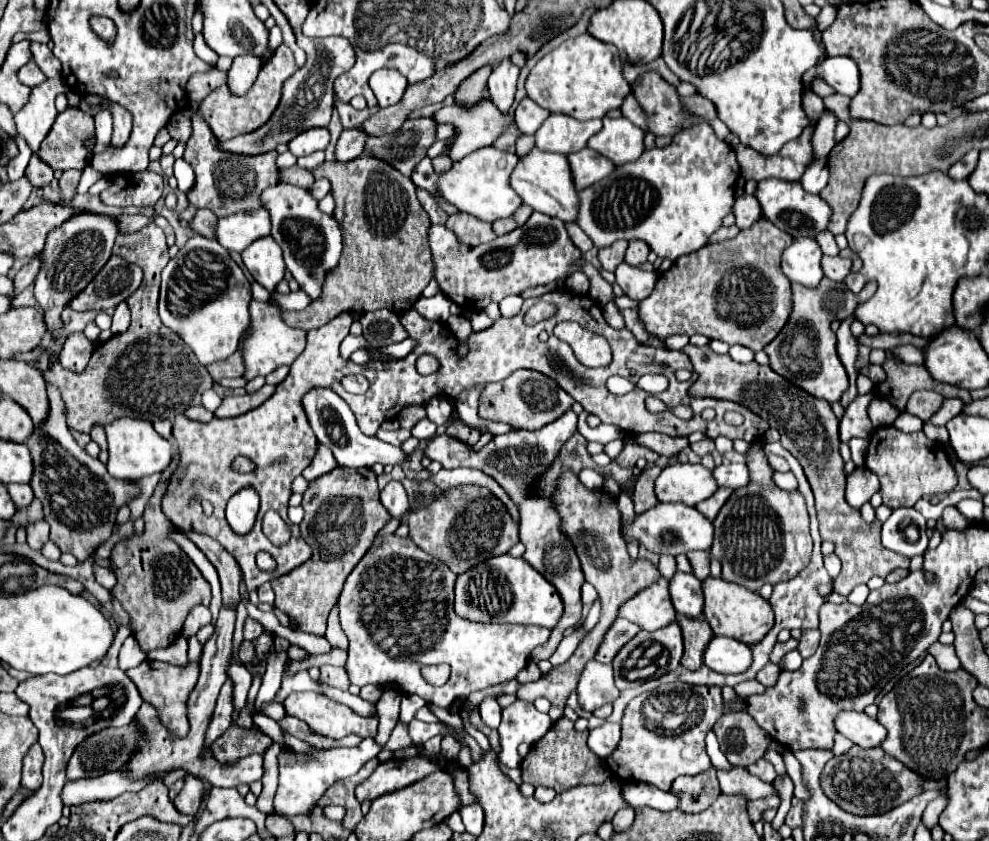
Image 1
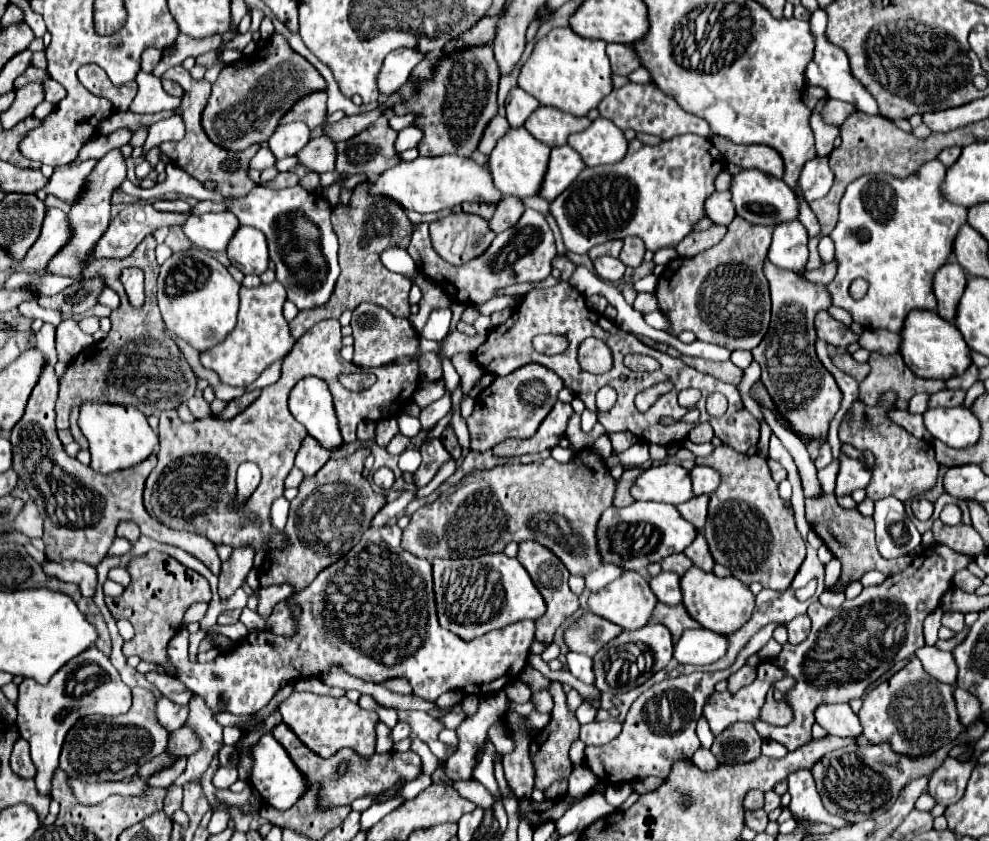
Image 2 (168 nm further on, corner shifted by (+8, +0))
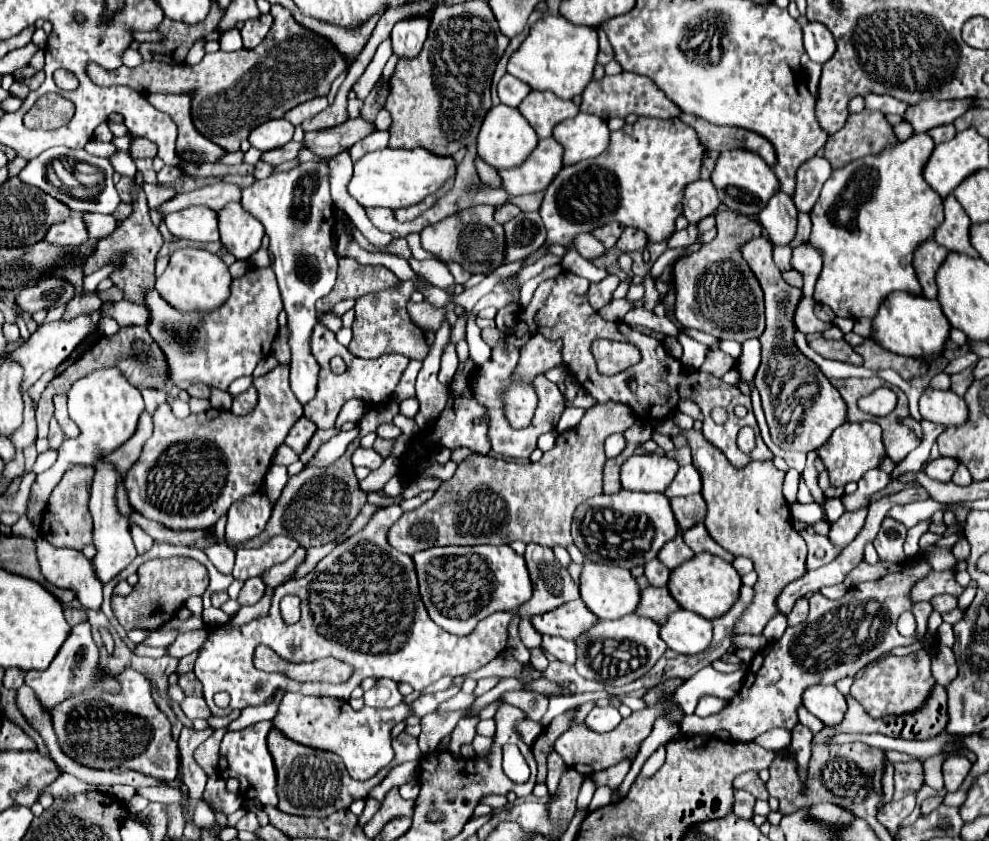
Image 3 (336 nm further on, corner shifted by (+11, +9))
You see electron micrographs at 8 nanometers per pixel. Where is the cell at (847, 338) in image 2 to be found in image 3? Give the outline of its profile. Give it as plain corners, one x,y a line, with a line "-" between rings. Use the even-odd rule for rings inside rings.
802,297
800,305
798,305
798,313
796,313
794,319
796,319
794,323
798,325
798,329
800,329
802,333
806,333
806,335
824,333
826,329
834,327
832,323
824,323
824,321
820,321
820,319
816,317
816,313
814,313
814,299
812,299
812,297

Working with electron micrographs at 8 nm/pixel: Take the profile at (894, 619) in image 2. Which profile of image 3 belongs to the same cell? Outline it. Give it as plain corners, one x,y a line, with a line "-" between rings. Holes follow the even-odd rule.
920,559
916,565
906,565
898,573
888,573
878,581
866,581
866,583
860,583
860,585
848,589
842,599
826,599
820,593
814,593
808,599
810,613
808,613
806,623
800,623
796,627
788,627
786,633
778,641
768,643
762,649
762,653
758,651
754,655
750,669
746,671
742,689
728,701
728,705
710,717
699,718
694,714
685,716
680,725
680,731
688,737
694,737
694,735
712,735
718,729
726,729
736,741
744,741
744,743
754,741
754,737
758,737
760,733
774,729
774,727
782,727
782,729
792,731
798,725
798,707
802,707
802,693
810,685
834,685
836,681
840,681
844,677
854,677
860,669
864,669
872,661
878,661
880,657
890,653
894,647
912,645
916,641
914,637
902,637
898,633
896,621
898,621
900,613
904,613
904,611
914,613
916,627
918,627
916,637
922,637
926,633
926,623
928,623
928,615
932,613
932,605
930,603
914,603
910,599
910,591
930,571
932,571
932,567
928,565
928,561

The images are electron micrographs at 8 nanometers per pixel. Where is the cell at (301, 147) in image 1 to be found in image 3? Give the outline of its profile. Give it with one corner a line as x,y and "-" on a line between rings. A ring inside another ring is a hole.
272,119
266,121
262,125
258,125
248,141
252,143
252,147
260,149
260,151
270,151
270,149
278,149
282,145
286,145
294,135
294,125
286,119

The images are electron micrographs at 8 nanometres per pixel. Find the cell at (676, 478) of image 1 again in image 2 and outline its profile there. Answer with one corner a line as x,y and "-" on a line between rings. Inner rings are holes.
657,464
643,470
631,486
635,500
653,500
665,504
681,504
693,498
689,472
681,464

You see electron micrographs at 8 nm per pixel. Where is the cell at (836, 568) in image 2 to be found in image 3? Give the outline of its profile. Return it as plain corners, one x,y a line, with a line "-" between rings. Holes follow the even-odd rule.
860,509
854,513
844,513
836,523
832,523
830,535
828,535
830,541
836,547
844,549
858,535
858,529
862,529
864,519
866,519
866,509

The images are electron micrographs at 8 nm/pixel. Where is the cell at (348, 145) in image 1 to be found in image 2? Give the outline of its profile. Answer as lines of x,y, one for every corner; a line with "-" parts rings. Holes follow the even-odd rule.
319,136
311,140
303,150
297,152
297,164
313,172
331,172
335,170
335,142
327,136

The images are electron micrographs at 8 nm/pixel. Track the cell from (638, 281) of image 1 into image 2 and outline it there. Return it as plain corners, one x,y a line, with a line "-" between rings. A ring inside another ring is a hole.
601,256
601,258
593,260
593,266
595,266
597,276
607,280
607,282
617,282
625,274
623,262
619,258
613,258
613,256

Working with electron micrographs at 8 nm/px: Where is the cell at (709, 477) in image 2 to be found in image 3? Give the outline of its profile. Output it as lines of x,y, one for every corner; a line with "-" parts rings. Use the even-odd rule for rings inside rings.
682,465
678,469
678,475
674,477
674,481
670,483
670,487
664,491
664,495
668,499
672,499
672,497
680,497
680,495
700,493
700,489
702,489
702,477
700,477
698,469
694,469
694,465

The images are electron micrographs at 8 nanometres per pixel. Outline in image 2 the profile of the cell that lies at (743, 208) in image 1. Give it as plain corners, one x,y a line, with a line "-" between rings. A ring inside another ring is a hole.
713,192
709,202
705,202
705,216
713,220
713,224
729,224
735,216
735,208
731,204
729,192

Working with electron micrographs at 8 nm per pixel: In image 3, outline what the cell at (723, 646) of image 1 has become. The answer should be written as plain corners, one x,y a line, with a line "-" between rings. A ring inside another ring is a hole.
680,609
662,625
660,637
676,653
698,655
712,643
712,623
692,611

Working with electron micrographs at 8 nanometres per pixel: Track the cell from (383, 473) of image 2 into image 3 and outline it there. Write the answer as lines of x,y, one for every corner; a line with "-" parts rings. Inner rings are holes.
356,449
356,453
352,455
352,463
358,467
358,465
364,465
364,467
368,467
368,469
378,469
382,463
384,463
384,459
374,451
374,449

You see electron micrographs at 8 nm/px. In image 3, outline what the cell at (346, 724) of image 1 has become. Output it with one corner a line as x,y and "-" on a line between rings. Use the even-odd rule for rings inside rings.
286,693
278,705
278,713
272,723
278,731
282,731
296,743
340,755
350,777
366,781
392,761
394,751
390,747
390,729
398,721
404,721
408,715
410,709
404,703
392,709
364,707
360,711
354,711
348,701
336,697

